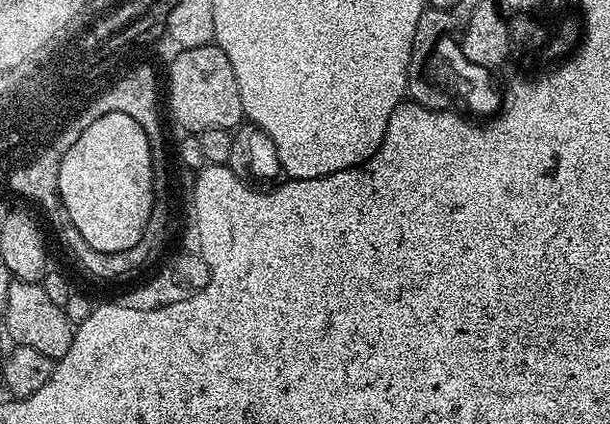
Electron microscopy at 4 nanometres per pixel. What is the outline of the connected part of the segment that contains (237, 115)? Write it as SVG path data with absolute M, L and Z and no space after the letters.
M215 43L185 48L175 54L177 56L168 68L168 104L172 107L173 118L185 128L183 131L198 134L202 130L215 128L235 129L245 119L245 115L242 98L238 94L238 78L234 78L234 66L230 66L230 58L226 58L226 54Z

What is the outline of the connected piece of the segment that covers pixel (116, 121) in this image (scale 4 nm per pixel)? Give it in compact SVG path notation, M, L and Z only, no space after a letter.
M108 113L91 122L61 160L56 191L67 223L78 228L86 242L100 251L130 250L144 238L152 210L151 146L139 123L124 113Z

